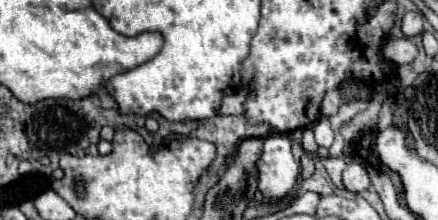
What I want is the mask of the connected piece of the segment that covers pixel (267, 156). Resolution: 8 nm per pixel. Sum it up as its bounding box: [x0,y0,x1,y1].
[259,134,299,198]

